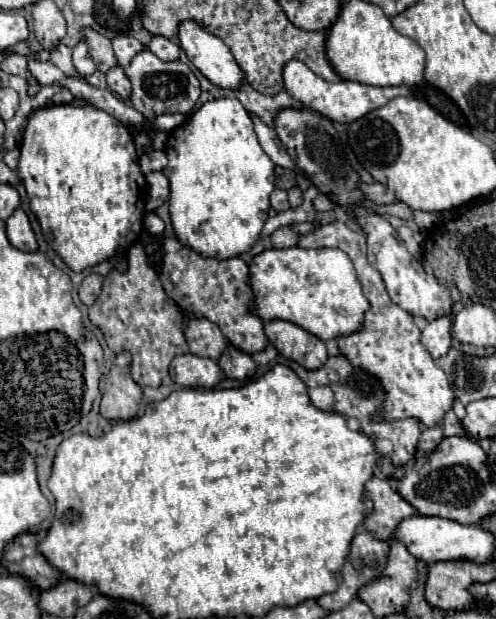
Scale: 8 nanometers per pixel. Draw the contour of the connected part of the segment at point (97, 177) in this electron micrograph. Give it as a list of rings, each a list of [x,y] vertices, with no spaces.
[[[49,105],[35,111],[23,133],[21,161],[17,169],[37,215],[47,243],[59,253],[65,265],[73,271],[83,271],[101,261],[107,261],[117,251],[129,249],[141,235],[147,183],[139,169],[137,151],[131,131],[111,113],[95,105]]]

